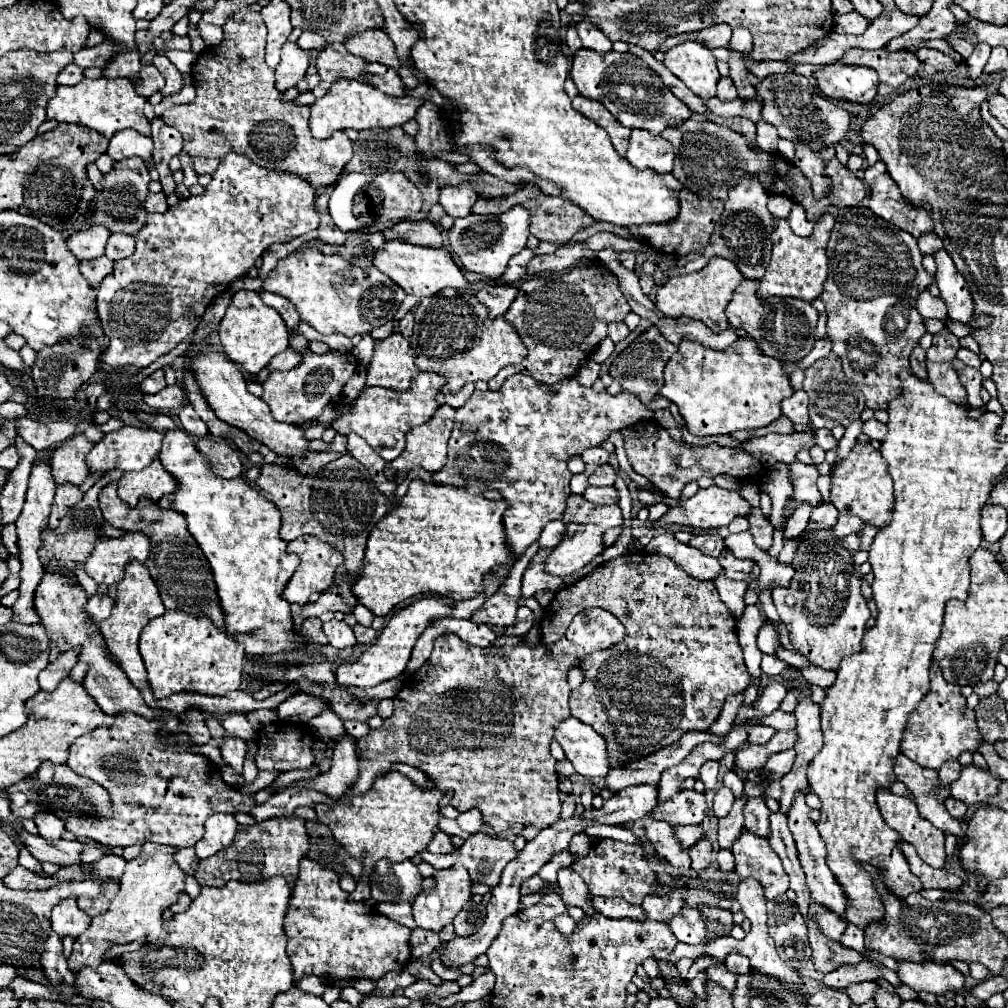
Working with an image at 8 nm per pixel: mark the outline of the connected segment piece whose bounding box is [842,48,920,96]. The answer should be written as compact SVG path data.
M852 48L842 56L842 60L848 64L862 64L874 68L880 76L880 96L892 94L898 86L902 86L910 76L920 70L920 60L910 50L886 54L884 50Z

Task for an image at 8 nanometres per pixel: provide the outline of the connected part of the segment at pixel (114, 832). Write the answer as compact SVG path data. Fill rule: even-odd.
M122 712L112 726L96 728L78 738L66 764L110 792L114 814L106 820L68 818L66 830L104 846L130 846L146 840L170 846L194 846L204 836L204 822L212 814L212 800L254 806L254 798L242 796L228 786L222 780L220 768L206 756L192 754L188 744L162 746L160 742L156 724L134 712Z

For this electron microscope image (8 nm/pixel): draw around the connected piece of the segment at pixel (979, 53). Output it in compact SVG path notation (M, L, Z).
M986 42L976 44L976 48L974 48L972 56L966 60L966 64L968 64L968 68L970 68L970 76L972 76L972 78L976 78L976 76L980 76L980 74L982 74L984 66L986 66L986 60L988 60L988 56L990 56L990 50L992 50L992 46L988 46Z

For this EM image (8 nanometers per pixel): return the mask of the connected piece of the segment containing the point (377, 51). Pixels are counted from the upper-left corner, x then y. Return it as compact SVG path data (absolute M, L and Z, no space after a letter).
M370 28L366 32L352 34L346 38L344 46L350 54L362 56L368 62L380 62L380 64L392 66L396 70L400 68L400 60L394 52L394 44L380 28Z

